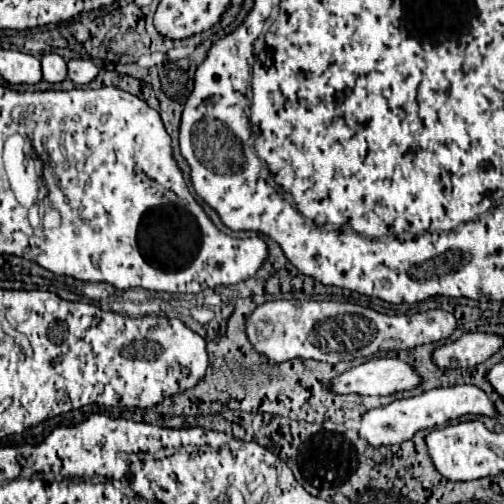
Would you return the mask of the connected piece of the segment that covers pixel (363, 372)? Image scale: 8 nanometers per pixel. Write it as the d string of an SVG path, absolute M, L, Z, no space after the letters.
M373 357L359 367L353 367L327 383L327 391L337 395L359 393L359 395L391 395L395 391L413 389L421 383L415 369L389 357Z

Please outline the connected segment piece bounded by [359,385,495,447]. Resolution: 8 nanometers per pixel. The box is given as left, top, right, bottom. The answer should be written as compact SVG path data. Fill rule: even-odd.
M453 385L453 387L435 387L421 395L409 397L409 399L397 399L389 405L371 409L363 415L365 431L359 431L359 435L371 443L373 447L379 445L395 445L411 439L417 431L433 429L445 425L449 419L461 417L461 415L495 415L495 407L491 399L475 385Z

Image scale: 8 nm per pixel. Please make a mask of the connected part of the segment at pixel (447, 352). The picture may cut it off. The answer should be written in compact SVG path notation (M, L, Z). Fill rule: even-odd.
M465 333L453 343L445 343L439 349L435 349L435 365L439 369L459 369L459 367L475 367L483 363L487 357L491 357L499 347L503 345L503 339L491 333Z

